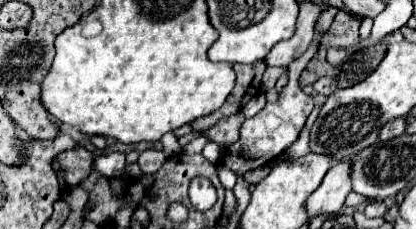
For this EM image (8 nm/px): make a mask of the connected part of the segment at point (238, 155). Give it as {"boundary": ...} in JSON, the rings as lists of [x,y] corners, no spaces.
{"boundary":[[[315,29],[315,37],[309,45],[309,49],[297,59],[293,61],[293,65],[289,65],[287,75],[289,75],[289,83],[285,85],[285,89],[279,93],[279,99],[275,103],[267,103],[255,117],[245,119],[241,125],[241,137],[239,141],[235,141],[233,145],[227,147],[225,155],[221,157],[221,165],[231,169],[235,175],[245,175],[247,171],[259,169],[263,165],[267,165],[271,159],[279,157],[291,143],[295,143],[295,139],[299,137],[299,131],[303,129],[309,113],[313,111],[313,97],[307,95],[301,85],[299,85],[299,77],[305,69],[305,65],[309,63],[309,59],[313,59],[313,55],[317,53],[319,47],[319,39],[321,33]]]}

